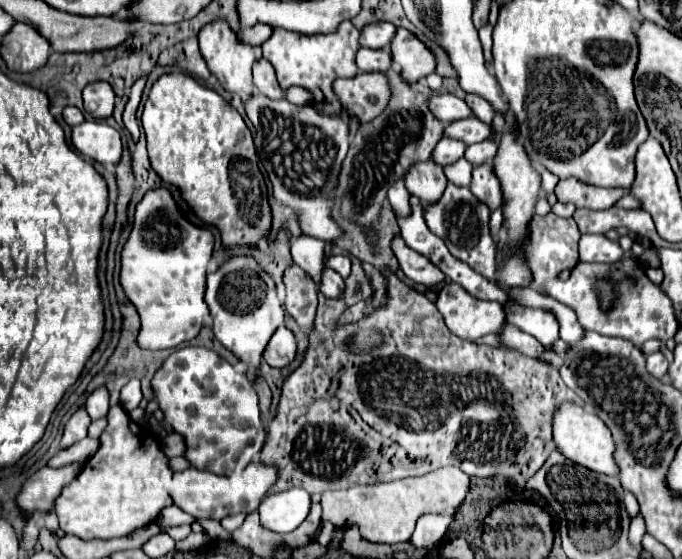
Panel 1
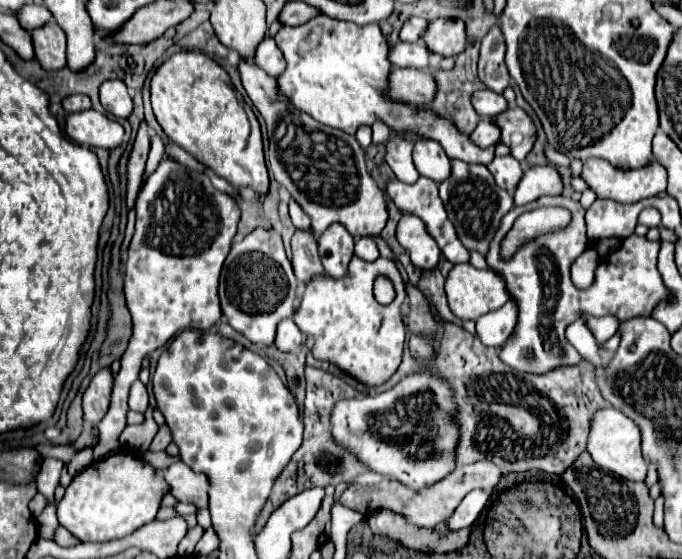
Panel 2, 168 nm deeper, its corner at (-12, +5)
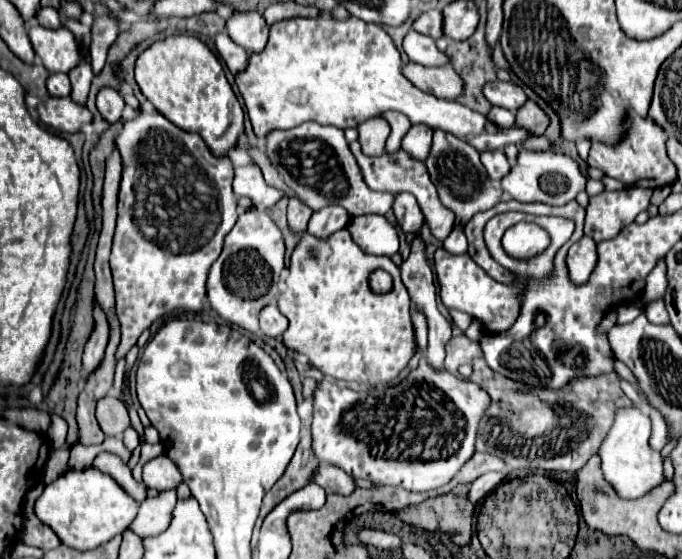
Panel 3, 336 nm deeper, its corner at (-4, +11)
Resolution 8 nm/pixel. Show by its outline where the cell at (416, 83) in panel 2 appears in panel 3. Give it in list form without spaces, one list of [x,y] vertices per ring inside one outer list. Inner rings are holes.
[[[408,64],[404,66],[404,76],[408,76],[408,80],[416,84],[416,88],[446,100],[456,100],[458,96],[464,94],[464,80],[450,64],[438,68]]]

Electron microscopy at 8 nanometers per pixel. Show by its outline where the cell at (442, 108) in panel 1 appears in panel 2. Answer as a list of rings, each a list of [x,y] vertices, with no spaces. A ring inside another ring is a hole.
[[[478,90],[472,94],[472,106],[478,116],[482,118],[492,118],[508,108],[504,96],[492,94],[492,90]]]

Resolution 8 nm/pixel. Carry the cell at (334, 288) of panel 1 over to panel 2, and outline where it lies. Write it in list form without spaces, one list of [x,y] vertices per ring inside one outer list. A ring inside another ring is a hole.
[[[332,226],[318,238],[318,250],[328,276],[346,276],[348,262],[352,260],[354,238],[342,230],[342,226]]]

